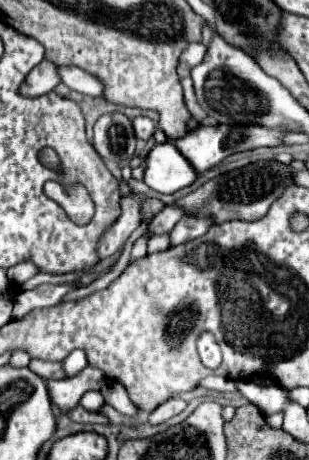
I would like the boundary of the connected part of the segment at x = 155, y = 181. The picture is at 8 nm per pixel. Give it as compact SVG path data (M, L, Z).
M170 141L156 145L146 159L144 183L158 193L176 193L192 185L196 177L190 161Z

